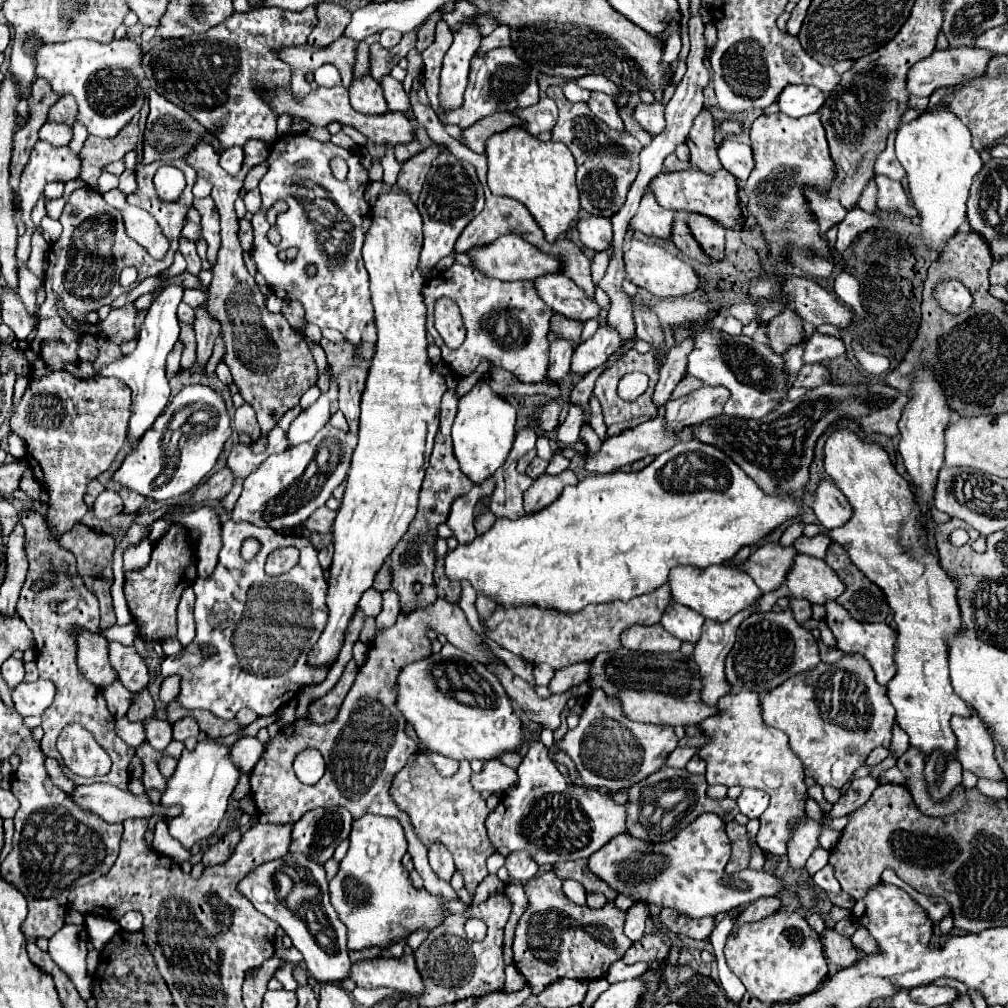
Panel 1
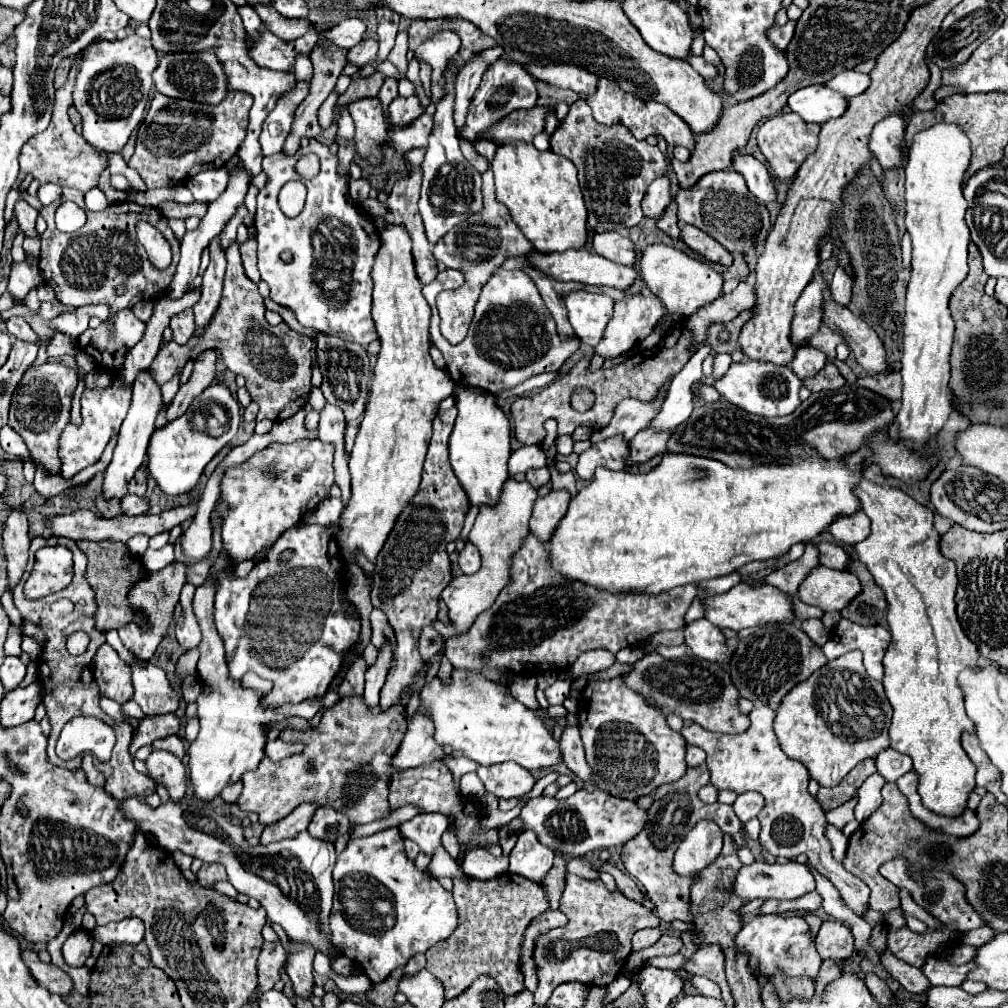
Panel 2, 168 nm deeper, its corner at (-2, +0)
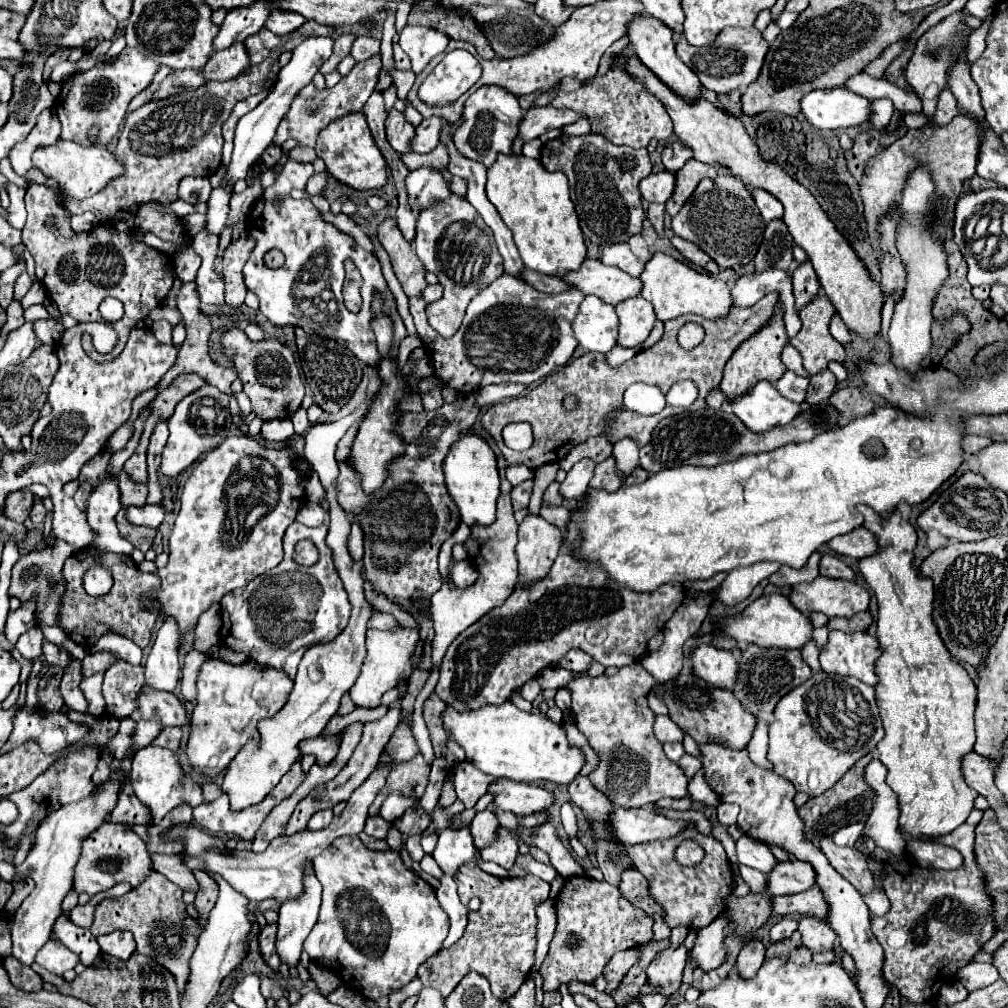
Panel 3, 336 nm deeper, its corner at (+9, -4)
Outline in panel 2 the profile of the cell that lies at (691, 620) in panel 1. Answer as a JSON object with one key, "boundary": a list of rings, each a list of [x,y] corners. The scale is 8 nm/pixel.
{"boundary":[[[706,618],[688,622],[684,626],[684,638],[686,638],[686,646],[698,658],[712,660],[712,662],[728,662],[732,654],[722,630],[716,628]]]}

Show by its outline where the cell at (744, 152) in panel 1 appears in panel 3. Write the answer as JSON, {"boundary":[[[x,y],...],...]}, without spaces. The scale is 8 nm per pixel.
{"boundary":[[[751,190],[753,192],[753,198],[757,202],[757,208],[763,216],[765,222],[771,222],[771,220],[783,220],[783,208],[781,208],[781,202],[771,196],[769,192],[763,192],[763,190]]]}

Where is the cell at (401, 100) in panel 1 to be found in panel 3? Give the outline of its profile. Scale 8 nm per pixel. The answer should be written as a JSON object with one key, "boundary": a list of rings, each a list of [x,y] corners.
{"boundary":[[[399,110],[389,112],[385,126],[387,126],[387,140],[393,146],[393,150],[397,150],[399,154],[411,152],[411,140],[415,136],[415,126],[407,122],[403,112]]]}

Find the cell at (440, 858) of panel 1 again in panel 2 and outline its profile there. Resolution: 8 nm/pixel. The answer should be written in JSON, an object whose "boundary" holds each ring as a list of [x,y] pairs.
{"boundary":[[[418,814],[408,822],[400,824],[400,834],[410,838],[420,846],[420,850],[428,856],[434,856],[434,852],[442,846],[442,834],[448,828],[448,818],[440,814]]]}

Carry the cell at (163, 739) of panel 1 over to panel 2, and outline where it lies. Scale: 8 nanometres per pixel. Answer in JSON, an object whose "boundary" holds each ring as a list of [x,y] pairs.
{"boundary":[[[154,750],[146,760],[154,782],[162,782],[172,800],[180,800],[186,792],[186,770],[184,764],[168,750]]]}

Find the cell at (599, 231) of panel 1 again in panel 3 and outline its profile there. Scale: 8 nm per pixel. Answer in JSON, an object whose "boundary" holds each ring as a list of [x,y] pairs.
{"boundary":[[[613,244],[613,246],[603,246],[603,264],[617,266],[625,270],[631,276],[641,276],[645,264],[631,252],[629,244]]]}

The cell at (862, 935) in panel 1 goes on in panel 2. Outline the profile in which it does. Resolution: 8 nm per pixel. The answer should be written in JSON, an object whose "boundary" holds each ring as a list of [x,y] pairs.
{"boundary":[[[888,946],[882,950],[882,964],[884,964],[884,968],[886,968],[908,992],[912,992],[912,994],[922,994],[922,992],[926,992],[926,990],[930,988],[930,982],[928,982],[928,978],[922,974],[922,970],[906,964],[906,962],[902,962],[898,956],[892,956]]]}

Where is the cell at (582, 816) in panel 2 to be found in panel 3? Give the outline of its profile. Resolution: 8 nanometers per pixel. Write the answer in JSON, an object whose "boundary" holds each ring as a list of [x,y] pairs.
{"boundary":[[[615,808],[611,816],[611,826],[611,832],[621,844],[633,846],[653,840],[669,840],[689,828],[689,822],[669,820],[663,814],[657,814],[653,808]]]}

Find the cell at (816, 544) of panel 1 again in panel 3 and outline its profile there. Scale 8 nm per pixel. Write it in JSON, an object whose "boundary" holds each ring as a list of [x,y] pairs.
{"boundary":[[[823,556],[821,558],[821,576],[827,578],[845,578],[845,580],[855,580],[855,572],[839,558],[835,556]]]}

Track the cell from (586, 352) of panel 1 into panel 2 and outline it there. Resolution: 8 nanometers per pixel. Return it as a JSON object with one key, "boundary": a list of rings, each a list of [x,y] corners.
{"boundary":[[[646,288],[638,296],[628,296],[628,298],[624,298],[624,302],[616,302],[614,316],[604,330],[604,338],[594,346],[594,354],[602,356],[604,360],[610,360],[610,358],[616,358],[616,356],[628,352],[632,346],[640,344],[646,336],[652,334],[652,330],[654,330],[656,322],[662,318],[662,314],[664,314],[664,308],[662,308],[660,300],[656,296],[652,296],[652,292],[648,292]]]}

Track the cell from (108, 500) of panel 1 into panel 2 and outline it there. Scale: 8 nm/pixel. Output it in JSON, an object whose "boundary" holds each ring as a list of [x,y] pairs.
{"boundary":[[[128,494],[120,500],[120,506],[122,510],[128,514],[128,516],[138,516],[138,514],[146,514],[148,512],[148,500],[146,498],[138,498],[134,494]]]}

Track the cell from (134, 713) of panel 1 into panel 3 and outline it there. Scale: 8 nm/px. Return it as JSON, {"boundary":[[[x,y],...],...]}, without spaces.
{"boundary":[[[163,728],[161,734],[157,736],[157,740],[155,740],[153,744],[177,752],[177,750],[179,750],[179,744],[181,744],[181,738],[183,738],[181,728]]]}

